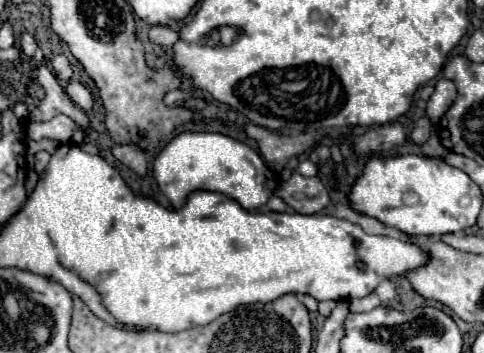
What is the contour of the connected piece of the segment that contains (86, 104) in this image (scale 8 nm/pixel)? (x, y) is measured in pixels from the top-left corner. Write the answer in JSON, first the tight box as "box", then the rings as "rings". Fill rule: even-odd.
{"box":[66,82,92,110],"rings":[[[70,82],[68,84],[68,88],[66,88],[66,92],[68,92],[68,96],[72,98],[72,102],[76,104],[76,106],[80,106],[82,110],[90,110],[92,108],[92,96],[90,96],[90,92],[80,84],[80,82]]]}

